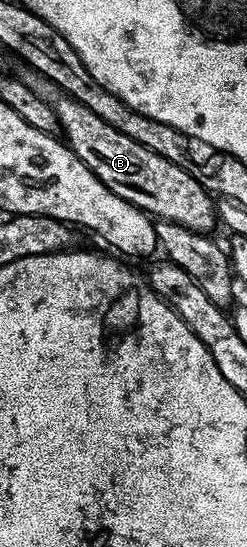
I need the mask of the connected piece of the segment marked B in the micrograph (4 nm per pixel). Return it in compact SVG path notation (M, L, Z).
M26 69L24 73L20 75L21 82L27 84L36 95L52 103L58 129L62 132L66 145L111 192L150 217L181 224L192 231L208 234L213 232L212 229L217 225L216 203L193 176L172 164L166 157L159 156L129 136L124 136L69 95L60 94L58 87L38 72Z

